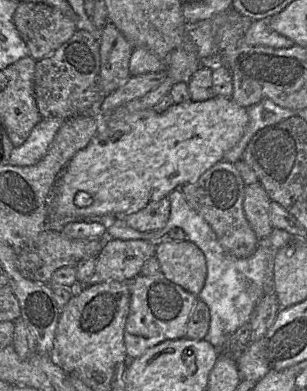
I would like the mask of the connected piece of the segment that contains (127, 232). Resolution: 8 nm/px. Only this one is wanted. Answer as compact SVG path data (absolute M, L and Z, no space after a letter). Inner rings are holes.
M176 189L172 191L168 197L170 202L170 215L166 226L160 230L150 231L150 232L139 232L130 226L124 221L123 217L117 217L114 221L110 221L106 225L106 234L108 238L120 239L120 240L146 240L152 243L158 243L166 239L166 235L169 231L174 228L179 228L184 231L186 234L186 240L194 243L204 254L207 265L207 276L203 289L198 295L198 299L209 307L210 310L210 327L209 331L205 337L205 340L211 343L219 351L224 352L225 344L232 338L235 332L245 324L249 324L251 319L252 312L254 311L255 306L260 301L260 299L268 292L275 290L274 283L274 263L275 263L275 253L279 249L274 249L272 246L266 242L260 242L255 253L243 259L235 258L231 255L228 255L220 245L216 234L209 226L209 224L195 211L193 210L187 201L185 200L181 189ZM243 279L248 280L251 283L249 289L244 289L242 286Z

